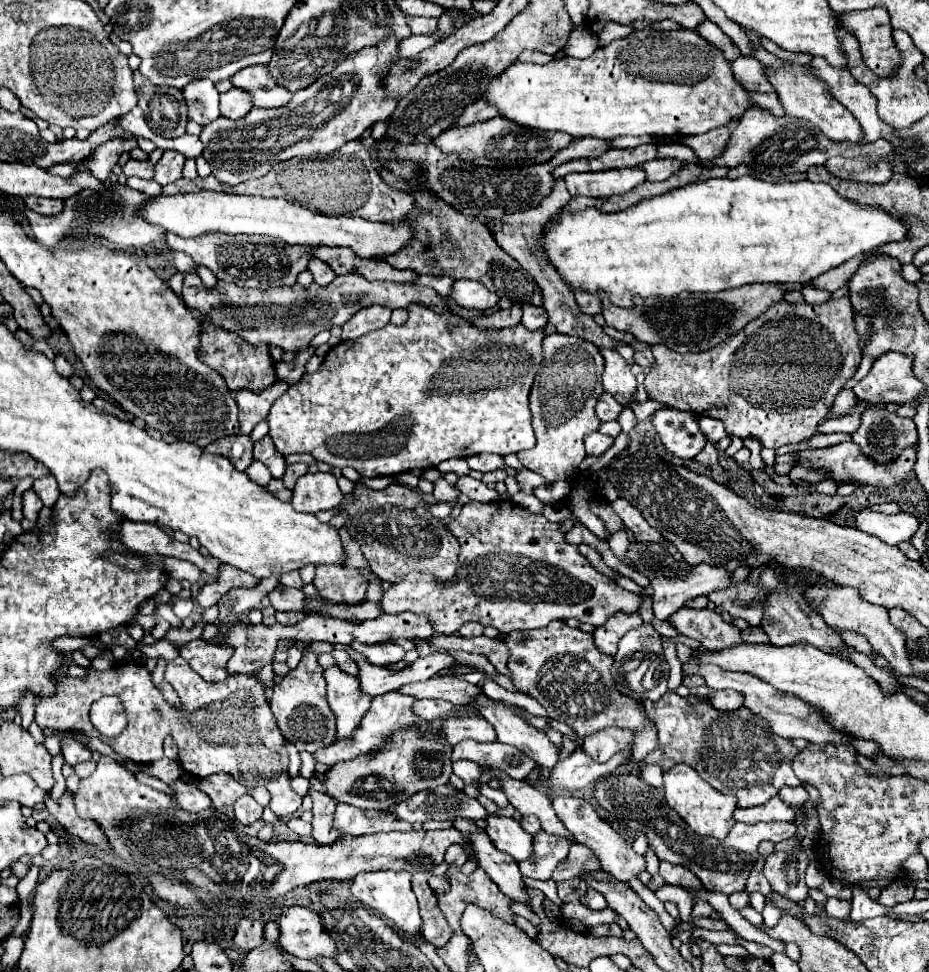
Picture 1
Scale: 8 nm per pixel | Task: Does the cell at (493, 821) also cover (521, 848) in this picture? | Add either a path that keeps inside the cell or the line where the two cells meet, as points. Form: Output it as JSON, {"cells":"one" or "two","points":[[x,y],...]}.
{"cells":"one","points":[[502,830]]}

